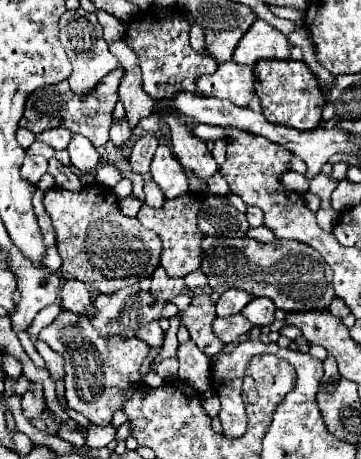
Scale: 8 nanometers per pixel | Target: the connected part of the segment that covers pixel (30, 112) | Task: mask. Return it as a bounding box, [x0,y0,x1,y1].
[19,65,125,147]

